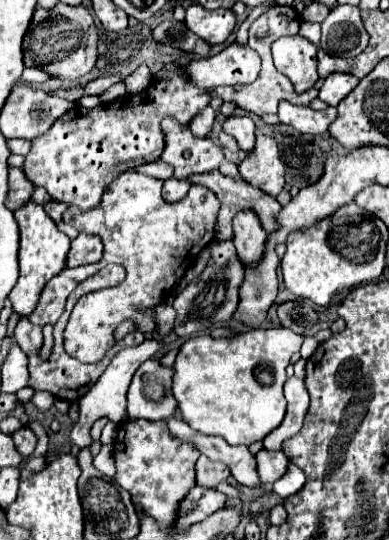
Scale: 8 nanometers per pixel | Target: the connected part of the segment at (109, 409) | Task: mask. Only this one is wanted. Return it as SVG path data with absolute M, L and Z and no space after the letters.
M145 339L141 345L137 345L137 347L127 347L127 349L123 349L123 351L119 351L119 355L117 357L113 357L113 361L109 363L109 367L105 369L105 373L97 379L97 383L83 395L83 399L79 399L79 419L77 419L77 423L73 425L73 429L71 429L71 433L69 433L69 441L73 443L73 445L77 445L79 449L87 448L91 443L93 443L93 439L91 439L91 435L89 435L89 429L91 429L91 425L97 421L97 419L101 419L101 417L107 417L109 421L123 421L125 419L125 409L127 409L127 389L129 389L129 383L131 383L131 379L133 379L133 375L135 375L135 371L139 369L139 365L141 363L145 363L145 361L149 361L149 359L153 359L153 355L157 353L161 349L161 343L159 341L155 341L155 339Z

